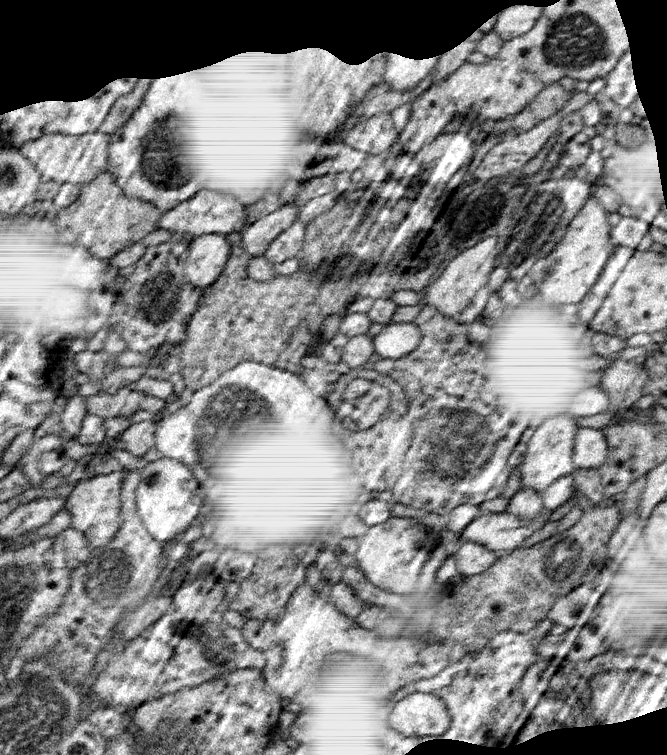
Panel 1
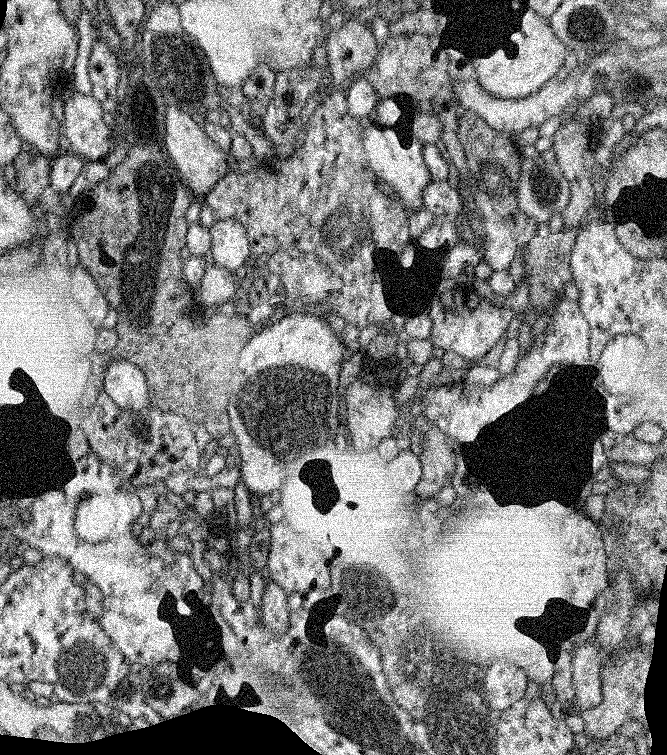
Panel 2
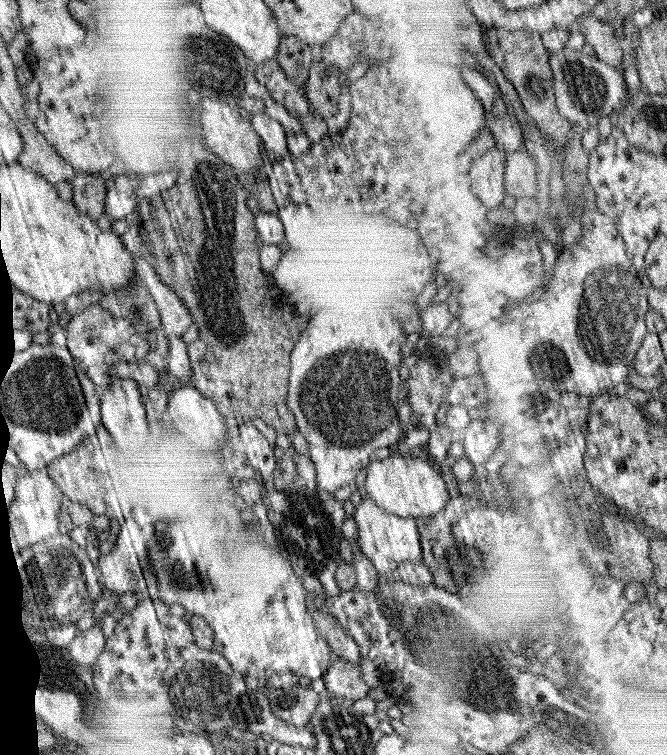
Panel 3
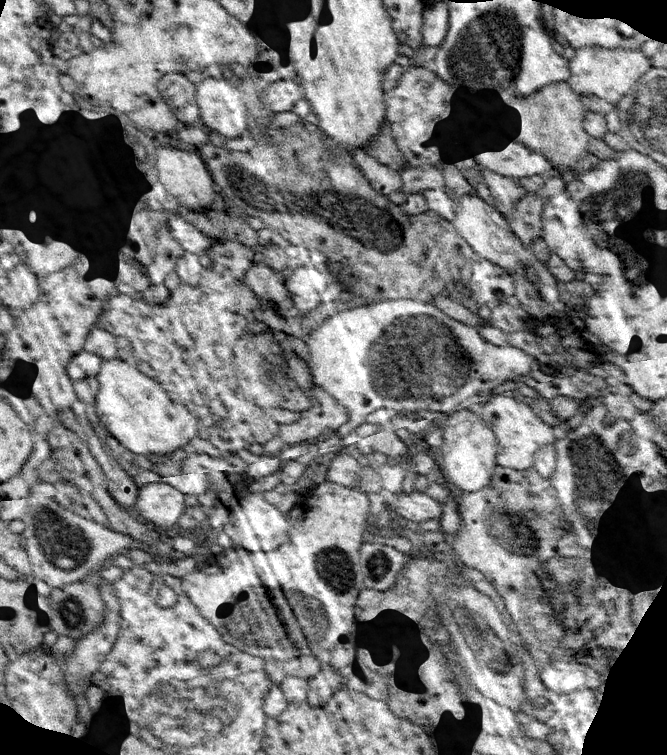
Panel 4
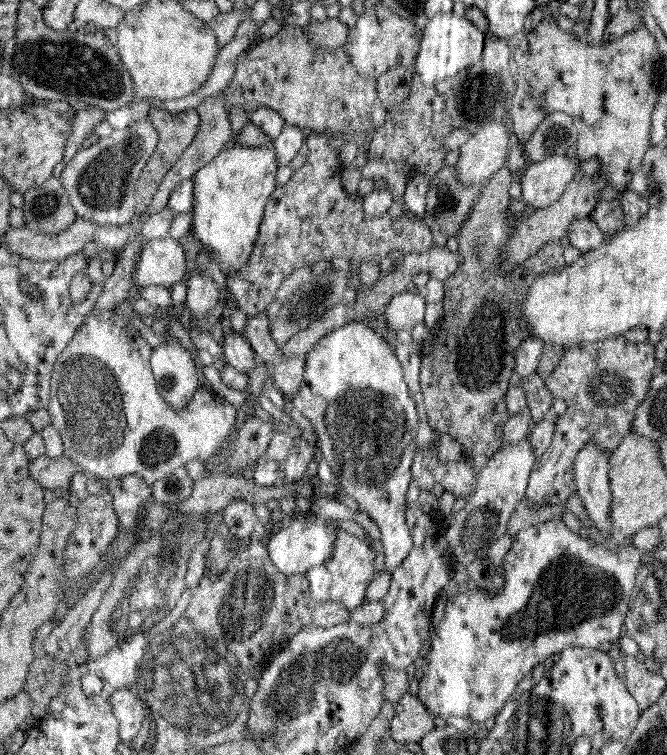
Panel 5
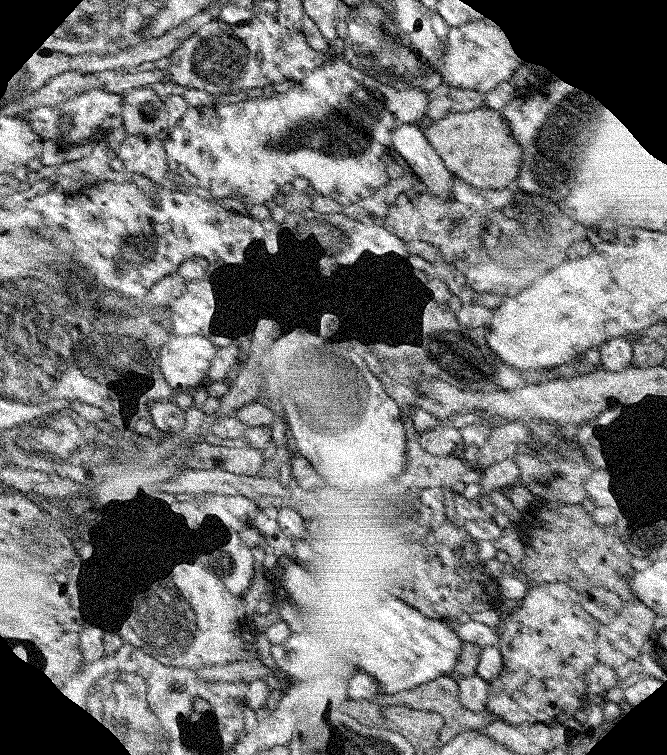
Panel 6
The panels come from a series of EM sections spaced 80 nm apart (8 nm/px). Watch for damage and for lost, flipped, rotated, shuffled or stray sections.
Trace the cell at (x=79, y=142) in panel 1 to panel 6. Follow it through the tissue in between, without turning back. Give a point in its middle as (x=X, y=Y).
(x=479, y=55)

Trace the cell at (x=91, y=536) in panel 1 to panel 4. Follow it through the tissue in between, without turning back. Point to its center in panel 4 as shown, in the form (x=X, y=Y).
(x=518, y=432)

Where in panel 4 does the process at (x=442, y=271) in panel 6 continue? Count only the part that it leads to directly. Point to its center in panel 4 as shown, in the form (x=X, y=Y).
(x=417, y=181)

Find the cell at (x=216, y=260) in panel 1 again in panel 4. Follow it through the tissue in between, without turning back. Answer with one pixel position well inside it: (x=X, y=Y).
(x=488, y=231)

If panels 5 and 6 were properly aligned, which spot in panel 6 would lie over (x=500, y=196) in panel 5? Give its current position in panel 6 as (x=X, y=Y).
(x=586, y=446)

